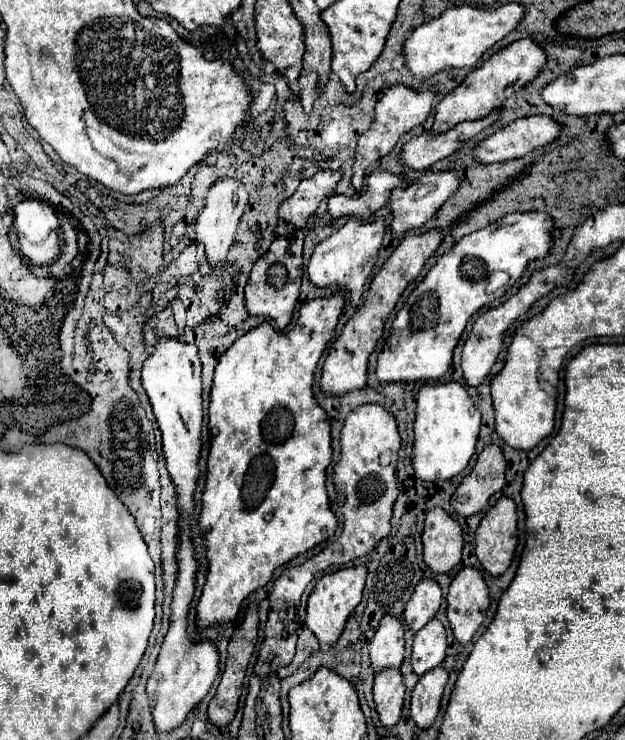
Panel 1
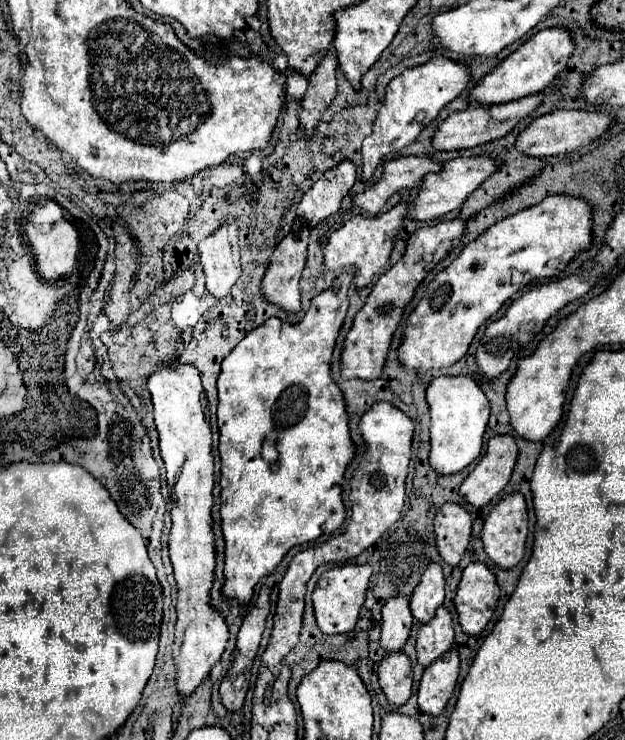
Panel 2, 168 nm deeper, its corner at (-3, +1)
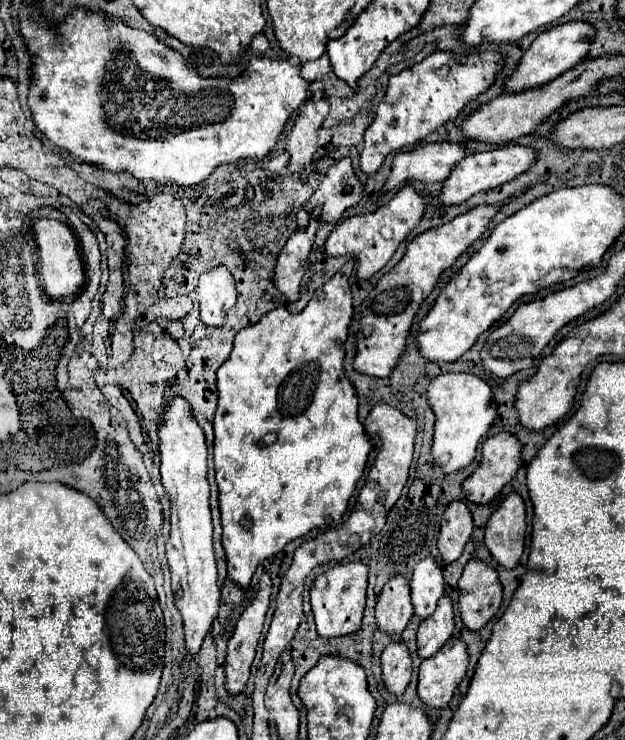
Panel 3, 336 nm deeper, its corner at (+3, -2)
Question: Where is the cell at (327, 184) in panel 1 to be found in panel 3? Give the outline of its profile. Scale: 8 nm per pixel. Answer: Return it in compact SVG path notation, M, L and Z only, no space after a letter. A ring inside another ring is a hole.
M341 158L339 164L327 170L327 176L313 194L313 204L321 208L321 222L337 222L347 208L361 202L363 192L365 186L355 176L351 160Z

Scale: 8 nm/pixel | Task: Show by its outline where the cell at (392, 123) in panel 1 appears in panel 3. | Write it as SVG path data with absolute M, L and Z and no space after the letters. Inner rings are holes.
M487 50L479 54L453 54L453 52L433 52L423 62L395 74L389 78L389 86L383 102L377 108L373 124L365 132L365 142L361 148L361 168L365 174L375 174L389 152L419 144L427 134L435 132L445 122L455 120L461 110L493 86L495 76L503 70L505 58L499 52ZM449 66L447 76L439 76L437 70Z

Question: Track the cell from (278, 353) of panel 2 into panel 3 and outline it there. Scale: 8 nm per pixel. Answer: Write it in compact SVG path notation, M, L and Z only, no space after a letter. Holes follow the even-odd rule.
M349 260L329 282L325 282L325 286L315 292L313 300L299 314L291 314L287 308L277 308L277 310L267 312L257 324L237 332L235 346L233 346L229 358L217 370L219 408L217 408L217 416L213 420L213 428L215 428L215 480L219 486L219 510L221 510L221 524L223 524L223 548L227 554L227 570L229 570L229 578L235 580L241 588L249 588L251 576L255 574L257 566L265 558L271 558L277 552L281 552L283 546L289 544L291 540L311 532L313 528L325 526L327 522L333 525L341 522L341 518L347 510L349 498L355 492L357 480L363 474L367 456L373 450L373 442L357 418L357 410L359 410L357 390L351 384L351 380L345 376L345 370L343 370L343 358L345 358L343 344L347 340L347 330L353 320L353 294L351 294L351 284L349 284L351 272L353 272L353 260ZM269 432L275 432L277 440L271 446L261 446L261 438Z

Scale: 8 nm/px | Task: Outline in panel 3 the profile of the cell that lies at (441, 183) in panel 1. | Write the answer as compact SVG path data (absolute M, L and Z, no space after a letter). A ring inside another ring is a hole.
M511 144L499 150L491 150L491 152L477 152L471 154L467 158L463 158L449 174L449 178L443 182L443 190L441 190L441 200L445 204L461 204L467 198L471 198L477 192L485 192L497 186L503 186L511 180L515 180L517 176L521 176L523 172L527 172L537 160L537 152L529 146L519 146L519 144Z

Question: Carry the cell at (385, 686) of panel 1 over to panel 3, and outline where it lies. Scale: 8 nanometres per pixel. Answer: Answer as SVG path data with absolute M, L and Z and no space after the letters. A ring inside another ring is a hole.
M393 642L383 650L381 670L385 688L395 696L403 694L411 682L411 656L405 642Z

